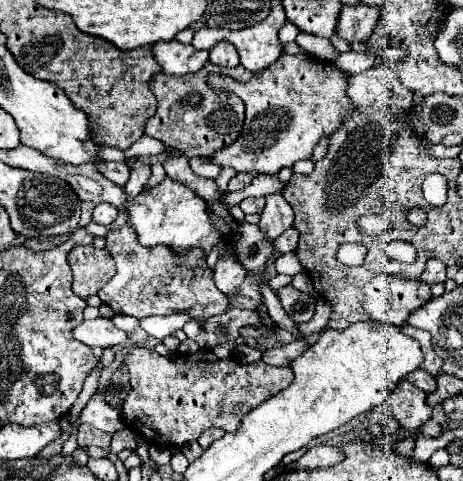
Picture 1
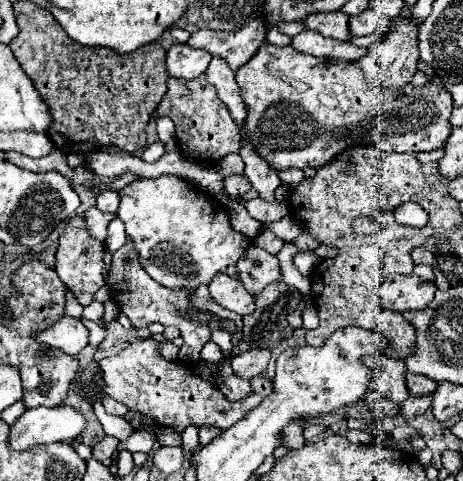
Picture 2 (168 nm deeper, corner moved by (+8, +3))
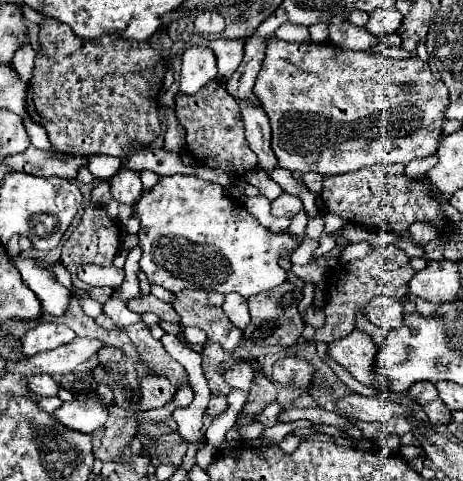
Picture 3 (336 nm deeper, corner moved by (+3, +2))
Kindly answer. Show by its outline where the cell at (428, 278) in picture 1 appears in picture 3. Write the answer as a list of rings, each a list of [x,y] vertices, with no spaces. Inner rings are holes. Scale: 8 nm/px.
[[[413,222],[413,226],[409,226],[411,230],[411,236],[413,236],[413,242],[417,246],[423,246],[427,242],[431,242],[433,238],[439,236],[437,232],[437,226],[431,224],[431,222]]]

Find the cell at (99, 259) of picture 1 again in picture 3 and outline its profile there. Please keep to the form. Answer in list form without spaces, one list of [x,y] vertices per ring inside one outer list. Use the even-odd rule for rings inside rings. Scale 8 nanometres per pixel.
[[[87,206],[85,214],[79,222],[79,226],[75,228],[75,232],[71,234],[71,238],[63,244],[63,254],[61,254],[61,262],[67,266],[67,270],[71,272],[73,284],[87,290],[89,296],[97,302],[107,302],[111,298],[111,294],[115,292],[113,288],[93,288],[85,282],[81,282],[77,278],[77,268],[83,264],[97,264],[97,266],[111,266],[113,258],[117,256],[117,252],[121,250],[121,226],[115,224],[113,218],[109,218],[107,210],[103,206]]]

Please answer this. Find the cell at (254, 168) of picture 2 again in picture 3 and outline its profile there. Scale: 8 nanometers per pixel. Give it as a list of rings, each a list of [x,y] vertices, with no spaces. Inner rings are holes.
[[[239,102],[239,106],[241,106],[241,114],[243,114],[247,142],[259,158],[259,168],[269,172],[269,170],[273,170],[273,166],[277,166],[277,158],[271,150],[269,118],[263,108],[253,110],[253,106],[245,106],[245,102]]]

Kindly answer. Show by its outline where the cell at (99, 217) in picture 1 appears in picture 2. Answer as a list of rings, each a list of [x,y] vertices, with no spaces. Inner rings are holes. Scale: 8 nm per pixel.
[[[102,191],[98,197],[96,197],[96,207],[102,211],[102,213],[116,213],[118,209],[118,193],[116,191]]]

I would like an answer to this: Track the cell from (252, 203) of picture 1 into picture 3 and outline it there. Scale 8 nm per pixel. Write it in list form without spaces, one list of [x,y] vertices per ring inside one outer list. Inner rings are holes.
[[[281,194],[277,200],[271,202],[271,212],[273,216],[295,216],[297,212],[301,212],[303,206],[301,206],[301,200],[299,198],[293,198],[291,194]]]

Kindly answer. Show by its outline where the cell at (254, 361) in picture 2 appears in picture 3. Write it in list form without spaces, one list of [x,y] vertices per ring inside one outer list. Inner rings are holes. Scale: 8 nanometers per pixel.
[[[235,362],[233,366],[229,366],[223,374],[225,382],[233,388],[239,388],[239,390],[249,390],[251,388],[251,382],[255,378],[255,370],[253,366],[241,366],[241,362]]]

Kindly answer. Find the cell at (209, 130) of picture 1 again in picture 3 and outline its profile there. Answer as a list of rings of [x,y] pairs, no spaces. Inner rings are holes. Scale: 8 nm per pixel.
[[[213,80],[205,84],[197,94],[193,96],[175,96],[175,110],[185,126],[187,132],[187,150],[189,154],[203,164],[209,164],[211,168],[221,168],[227,172],[233,172],[237,176],[243,176],[259,166],[257,156],[249,148],[245,140],[245,128],[241,120],[241,110],[229,94],[225,94],[225,88],[219,80]]]

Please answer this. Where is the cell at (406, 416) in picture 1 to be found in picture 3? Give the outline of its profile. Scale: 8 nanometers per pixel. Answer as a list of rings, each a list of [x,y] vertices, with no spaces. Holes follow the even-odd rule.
[[[355,328],[353,334],[331,342],[327,356],[351,372],[361,384],[377,384],[379,378],[373,374],[373,358],[377,358],[377,346],[369,334]]]

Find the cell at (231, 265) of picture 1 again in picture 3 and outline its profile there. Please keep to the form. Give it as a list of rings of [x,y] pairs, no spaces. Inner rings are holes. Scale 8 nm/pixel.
[[[227,294],[225,304],[223,304],[223,312],[239,330],[245,330],[245,326],[249,322],[247,298],[243,298],[241,294]]]

